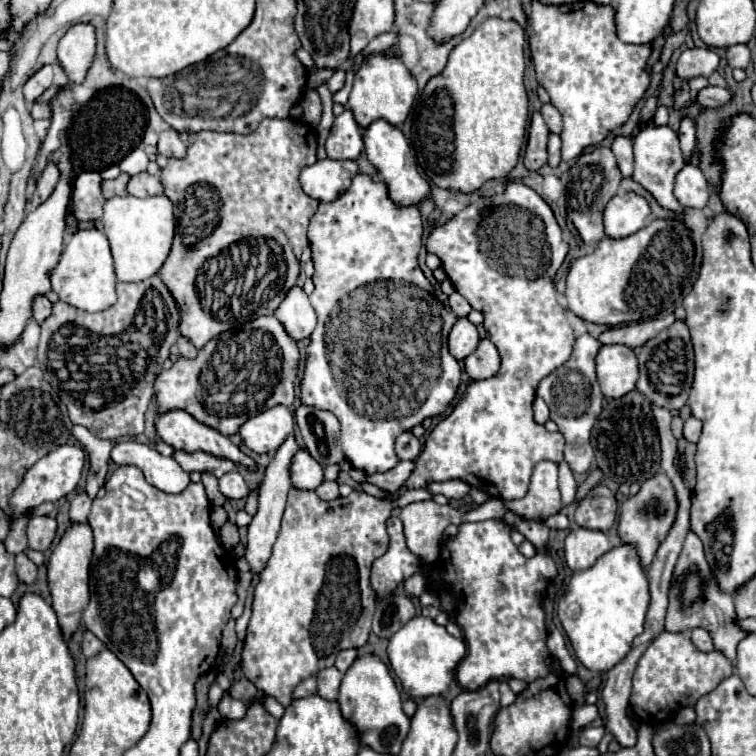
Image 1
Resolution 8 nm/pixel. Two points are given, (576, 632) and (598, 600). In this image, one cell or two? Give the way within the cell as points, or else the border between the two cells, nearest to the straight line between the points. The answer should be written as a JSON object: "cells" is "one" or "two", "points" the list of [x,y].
{"cells":"one","points":[[587,617]]}

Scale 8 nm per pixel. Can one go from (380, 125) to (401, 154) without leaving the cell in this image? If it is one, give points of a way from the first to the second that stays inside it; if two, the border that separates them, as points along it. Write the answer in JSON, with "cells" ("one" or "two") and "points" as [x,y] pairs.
{"cells":"one","points":[[380,141]]}

